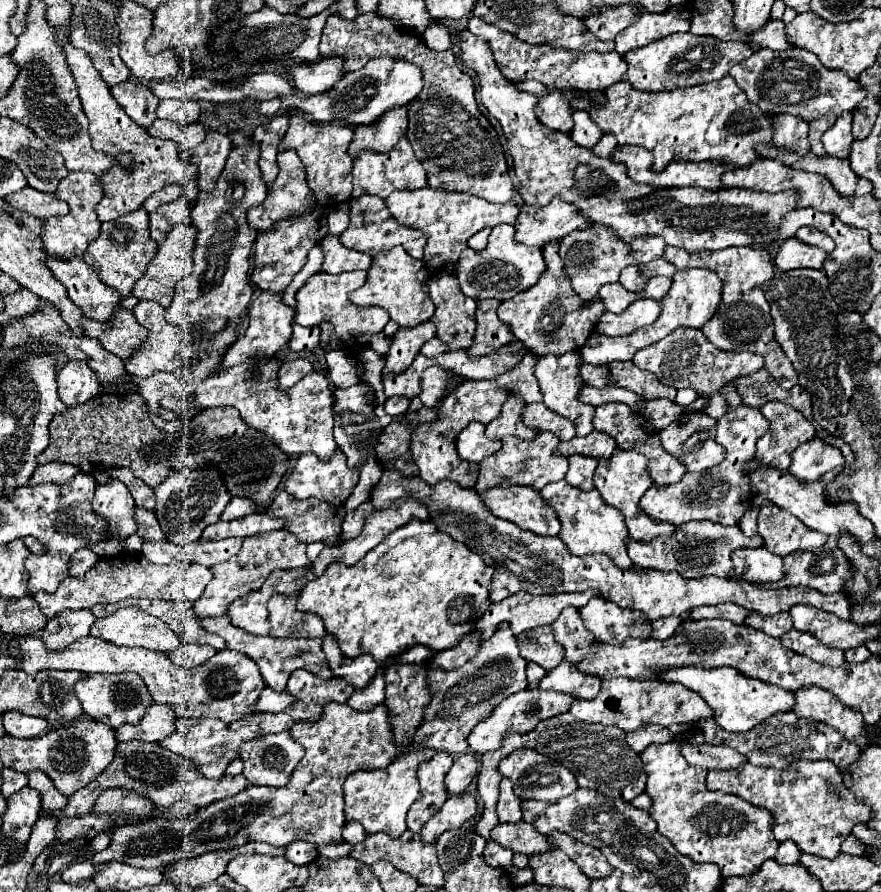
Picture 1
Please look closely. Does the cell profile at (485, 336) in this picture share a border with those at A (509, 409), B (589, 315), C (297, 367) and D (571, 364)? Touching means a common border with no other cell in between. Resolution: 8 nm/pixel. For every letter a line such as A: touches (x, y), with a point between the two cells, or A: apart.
A: apart
B: touches (504, 322)
C: apart
D: apart

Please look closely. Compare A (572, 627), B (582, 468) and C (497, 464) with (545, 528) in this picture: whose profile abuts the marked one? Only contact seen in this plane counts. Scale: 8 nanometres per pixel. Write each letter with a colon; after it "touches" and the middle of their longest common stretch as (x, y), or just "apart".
A: apart
B: apart
C: touches (522, 485)

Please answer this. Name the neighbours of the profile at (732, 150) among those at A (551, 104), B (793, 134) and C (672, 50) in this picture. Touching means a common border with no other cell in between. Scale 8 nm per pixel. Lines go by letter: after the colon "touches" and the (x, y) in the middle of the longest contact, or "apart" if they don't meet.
A: touches (569, 104)
B: touches (772, 128)
C: touches (672, 89)

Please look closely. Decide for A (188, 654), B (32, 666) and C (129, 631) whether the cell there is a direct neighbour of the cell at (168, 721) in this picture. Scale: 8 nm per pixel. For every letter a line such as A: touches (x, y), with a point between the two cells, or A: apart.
A: apart
B: touches (170, 706)
C: apart

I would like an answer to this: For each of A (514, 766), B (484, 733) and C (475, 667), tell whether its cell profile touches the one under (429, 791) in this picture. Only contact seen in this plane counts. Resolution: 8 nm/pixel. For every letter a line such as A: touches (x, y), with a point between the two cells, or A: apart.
A: apart
B: apart
C: touches (446, 752)

